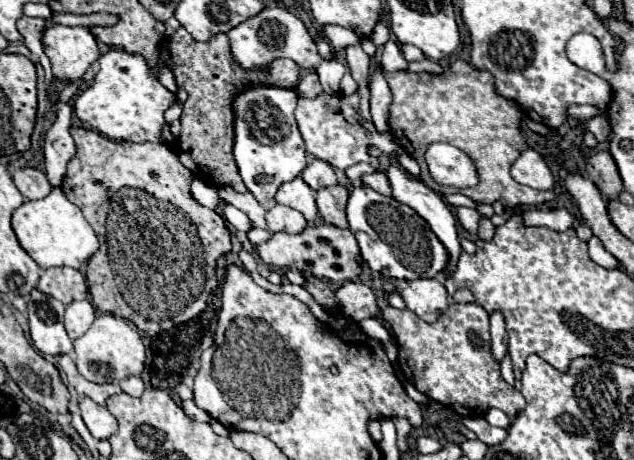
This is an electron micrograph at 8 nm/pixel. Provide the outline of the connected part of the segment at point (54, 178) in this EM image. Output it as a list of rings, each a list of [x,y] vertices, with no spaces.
[[[55,101],[57,121],[45,135],[45,175],[53,187],[61,187],[67,163],[75,155],[75,143],[69,135],[71,129],[71,107],[69,103]]]

